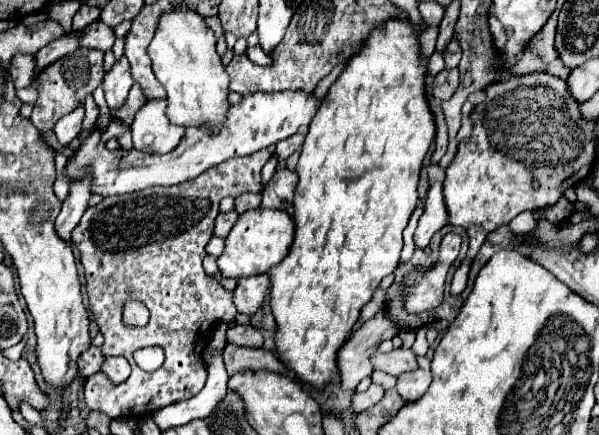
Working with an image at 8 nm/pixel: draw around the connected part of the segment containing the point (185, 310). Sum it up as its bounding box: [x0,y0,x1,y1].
[72,149,270,419]

